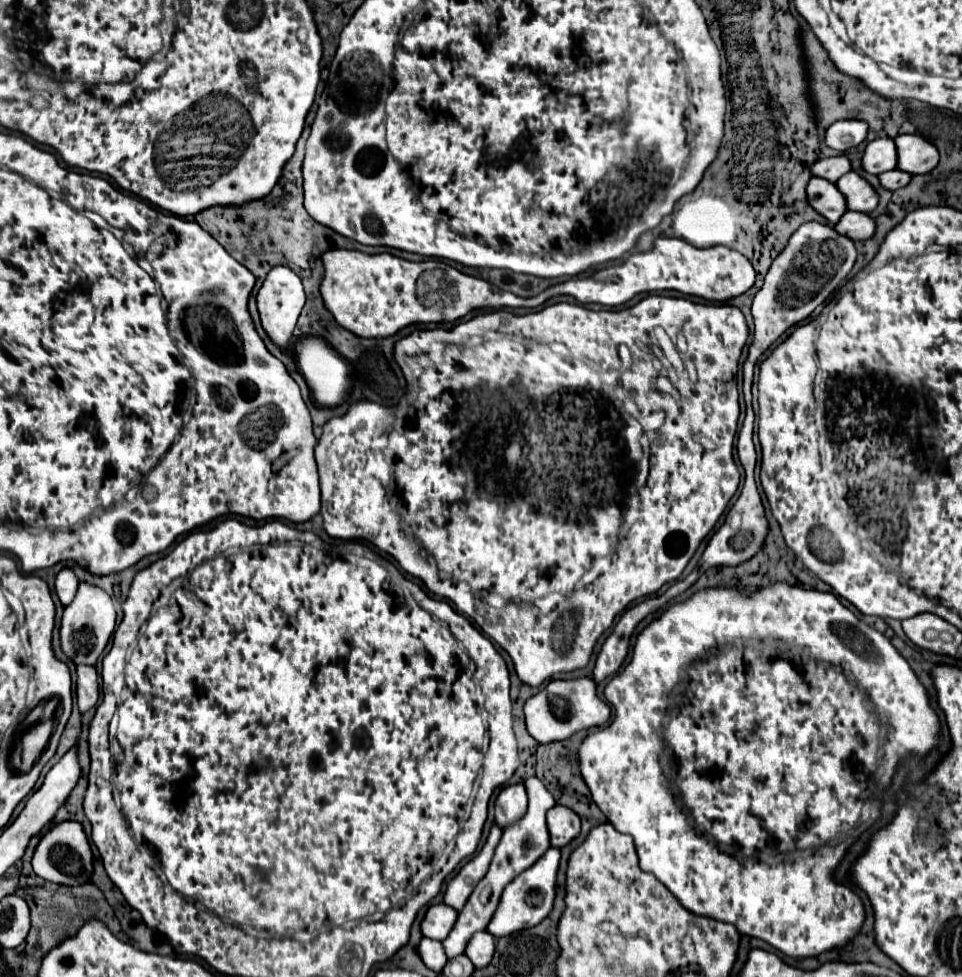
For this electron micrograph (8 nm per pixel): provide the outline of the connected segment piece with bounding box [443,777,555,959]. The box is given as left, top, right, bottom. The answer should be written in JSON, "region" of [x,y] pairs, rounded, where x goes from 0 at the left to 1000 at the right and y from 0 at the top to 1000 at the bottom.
{"region":[[[558,795],[548,797],[546,806],[548,806],[548,814],[550,814],[548,832],[537,842],[531,842],[529,846],[523,849],[523,857],[515,869],[515,875],[510,879],[506,896],[500,900],[500,904],[496,904],[496,908],[492,910],[492,916],[488,918],[488,924],[483,924],[483,928],[475,934],[475,945],[471,947],[471,953],[460,961],[463,977],[467,982],[473,977],[479,977],[483,973],[483,965],[485,965],[485,961],[490,961],[492,955],[504,953],[508,941],[512,939],[512,932],[517,930],[517,924],[519,924],[519,918],[521,918],[525,906],[531,904],[542,892],[552,887],[573,867],[567,834],[577,824],[577,818]]]}

